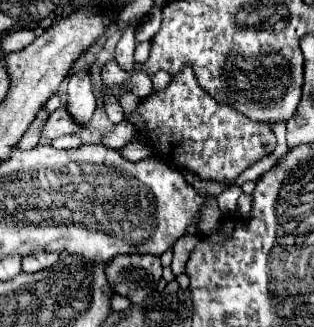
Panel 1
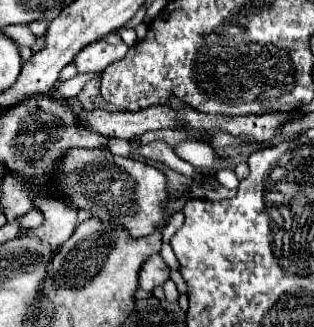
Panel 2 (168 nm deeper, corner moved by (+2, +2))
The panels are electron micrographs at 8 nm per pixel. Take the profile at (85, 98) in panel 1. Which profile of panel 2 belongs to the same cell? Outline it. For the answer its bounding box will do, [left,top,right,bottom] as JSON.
[74,34,130,74]

